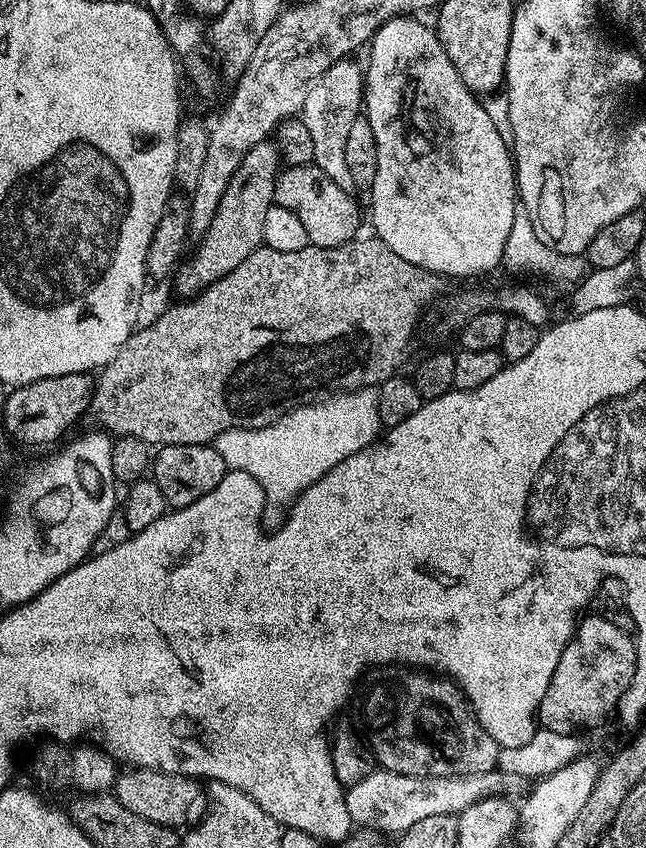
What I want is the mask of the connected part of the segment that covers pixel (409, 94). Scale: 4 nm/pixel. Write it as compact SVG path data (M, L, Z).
M395 16L390 22L383 24L380 29L372 36L370 43L367 45L368 52L368 68L363 69L364 74L364 102L362 105L363 115L367 116L370 122L370 130L374 130L374 146L378 150L378 170L374 174L374 182L370 189L372 195L372 228L375 239L386 242L386 246L390 246L390 250L394 250L394 254L398 254L398 258L406 258L406 262L414 262L414 266L424 268L428 272L435 272L441 278L447 276L480 276L483 272L488 272L491 268L501 267L504 259L504 247L506 246L506 238L510 238L510 226L514 226L514 214L518 211L518 193L516 190L516 166L514 163L513 153L510 151L509 141L502 138L502 134L498 134L498 130L494 126L494 122L490 122L490 114L486 114L483 103L478 99L477 93L470 91L466 86L466 82L462 82L462 78L458 78L458 70L454 70L454 62L450 62L450 58L446 58L446 50L442 50L442 42L437 38L435 31L431 27L428 28L423 24L423 19L413 18L412 16Z

